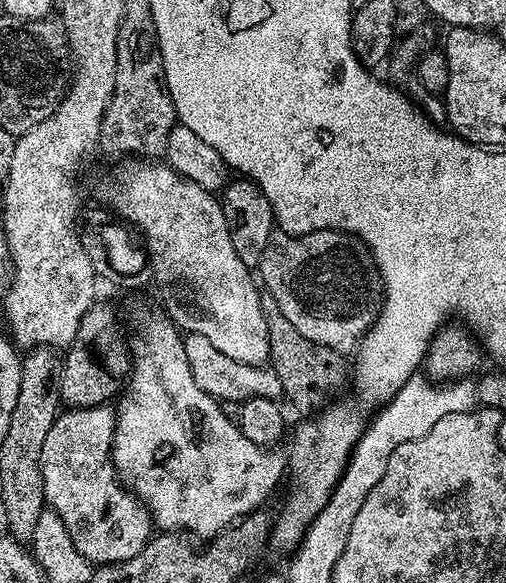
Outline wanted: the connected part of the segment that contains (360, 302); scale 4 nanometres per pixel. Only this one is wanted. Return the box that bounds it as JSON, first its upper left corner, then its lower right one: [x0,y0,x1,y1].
[261,230,383,353]

